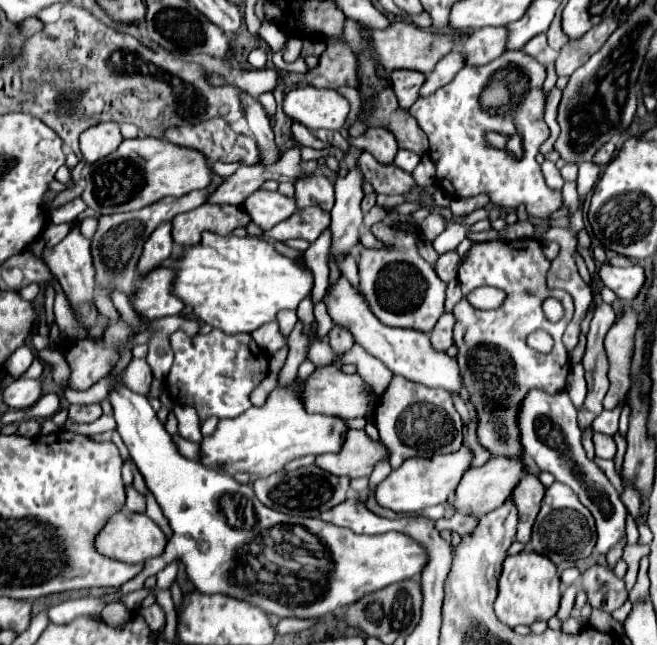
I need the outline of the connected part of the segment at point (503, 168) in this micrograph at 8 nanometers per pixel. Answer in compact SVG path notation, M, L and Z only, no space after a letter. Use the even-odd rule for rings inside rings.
M506 50L500 58L492 60L490 64L462 68L450 84L442 86L440 90L436 90L434 94L430 94L426 98L416 100L416 104L410 106L408 112L418 120L420 128L426 132L429 141L428 156L432 158L432 162L436 166L436 182L438 182L440 190L444 190L446 196L468 198L468 196L486 194L492 204L502 206L506 210L516 208L520 204L526 204L528 212L540 220L548 220L550 214L554 214L556 210L562 208L562 192L546 186L540 164L536 162L536 154L538 154L542 142L546 142L550 136L550 130L544 122L544 92L542 92L544 80L546 80L546 68L534 56L530 56L522 50L516 50L516 52ZM498 70L516 70L516 96L514 98L504 98L506 96L506 92L504 92L500 96L500 102L490 100L494 96L490 96L488 84ZM486 132L498 132L498 134L508 136L508 138L520 136L522 148L524 148L522 158L514 158L512 152L508 152L508 150L490 148L486 144L486 138L484 138Z

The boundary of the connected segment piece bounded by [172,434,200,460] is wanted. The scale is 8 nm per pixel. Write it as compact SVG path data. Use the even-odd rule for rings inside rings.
M176 434L176 436L172 436L172 440L174 440L174 444L176 444L176 450L182 454L182 456L186 456L186 458L190 458L190 460L198 460L196 456L198 456L198 444L196 442L190 442L190 440L186 440L186 438L182 438L180 434Z

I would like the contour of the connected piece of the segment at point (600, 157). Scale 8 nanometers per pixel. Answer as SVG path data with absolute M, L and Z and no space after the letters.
M608 142L608 144L604 144L598 152L596 152L596 156L594 156L594 162L596 164L608 164L610 160L612 160L612 152L614 152L614 144L612 142Z

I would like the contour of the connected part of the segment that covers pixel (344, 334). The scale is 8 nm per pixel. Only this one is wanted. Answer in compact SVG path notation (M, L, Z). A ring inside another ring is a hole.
M334 326L328 334L328 340L330 340L330 346L342 354L346 350L350 350L354 346L354 340L352 340L352 332L348 332L348 328L340 328L340 326Z

